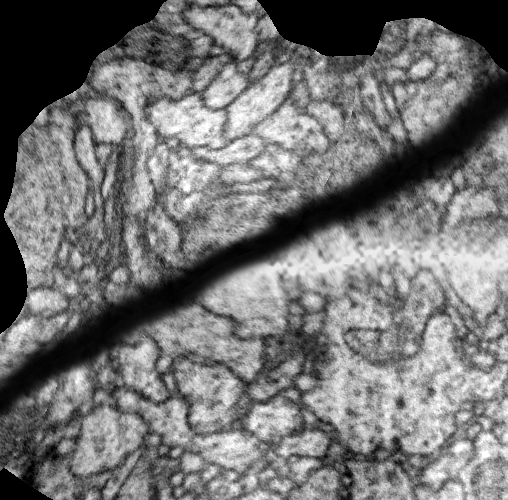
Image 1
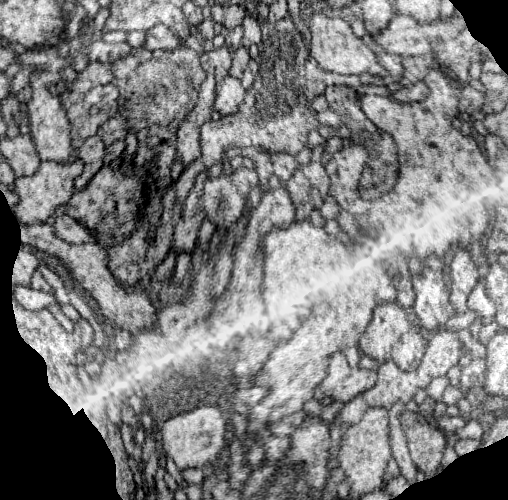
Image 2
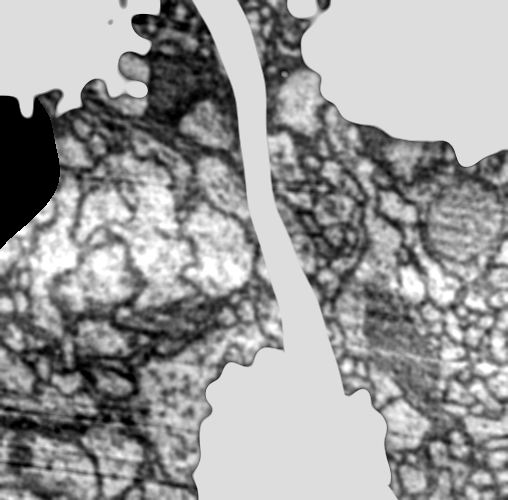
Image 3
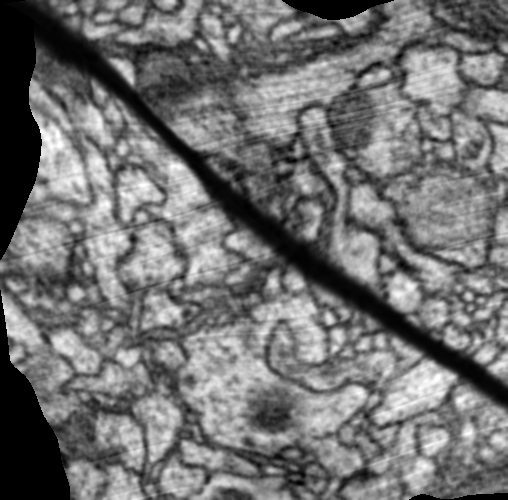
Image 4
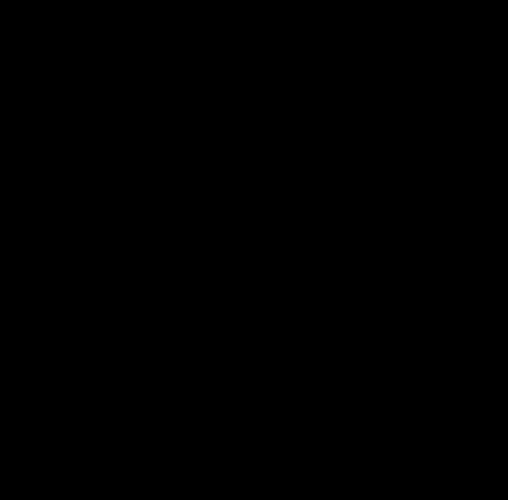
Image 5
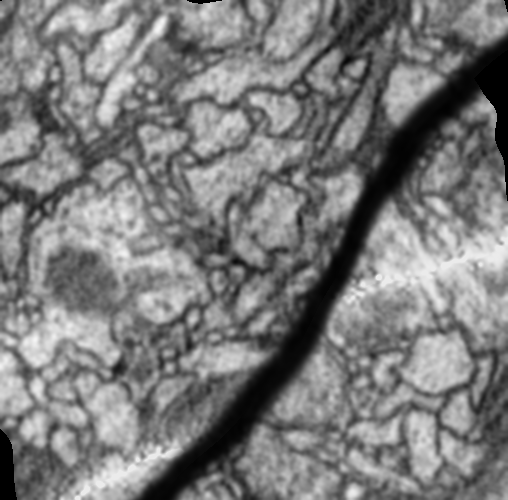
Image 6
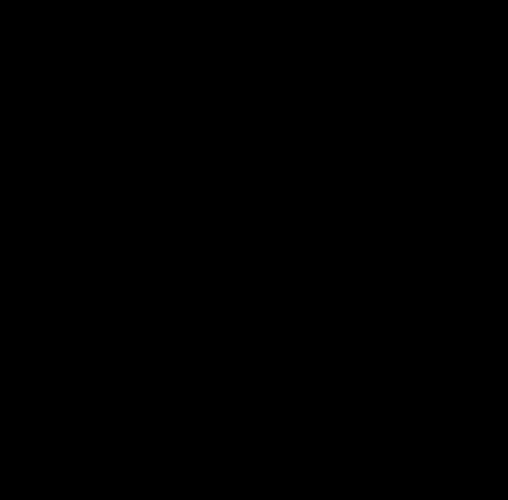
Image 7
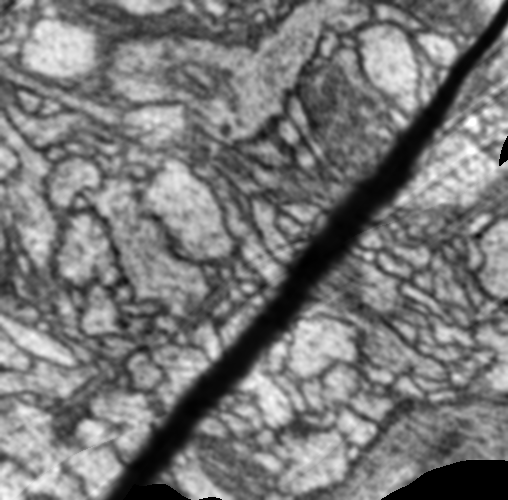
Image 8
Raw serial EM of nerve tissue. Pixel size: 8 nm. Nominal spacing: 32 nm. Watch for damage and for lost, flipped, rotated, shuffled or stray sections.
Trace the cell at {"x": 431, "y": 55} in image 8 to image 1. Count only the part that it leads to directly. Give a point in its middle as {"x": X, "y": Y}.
{"x": 223, "y": 91}

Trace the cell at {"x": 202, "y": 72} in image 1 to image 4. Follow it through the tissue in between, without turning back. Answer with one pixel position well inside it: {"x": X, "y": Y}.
{"x": 464, "y": 43}

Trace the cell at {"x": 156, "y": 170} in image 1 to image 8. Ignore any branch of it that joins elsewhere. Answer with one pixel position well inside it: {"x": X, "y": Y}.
{"x": 329, "y": 39}

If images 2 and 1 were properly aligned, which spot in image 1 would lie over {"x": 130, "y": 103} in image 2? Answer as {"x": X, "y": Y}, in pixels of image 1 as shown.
{"x": 316, "y": 170}

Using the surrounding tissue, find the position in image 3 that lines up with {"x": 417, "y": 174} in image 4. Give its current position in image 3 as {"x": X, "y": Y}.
{"x": 441, "y": 182}

